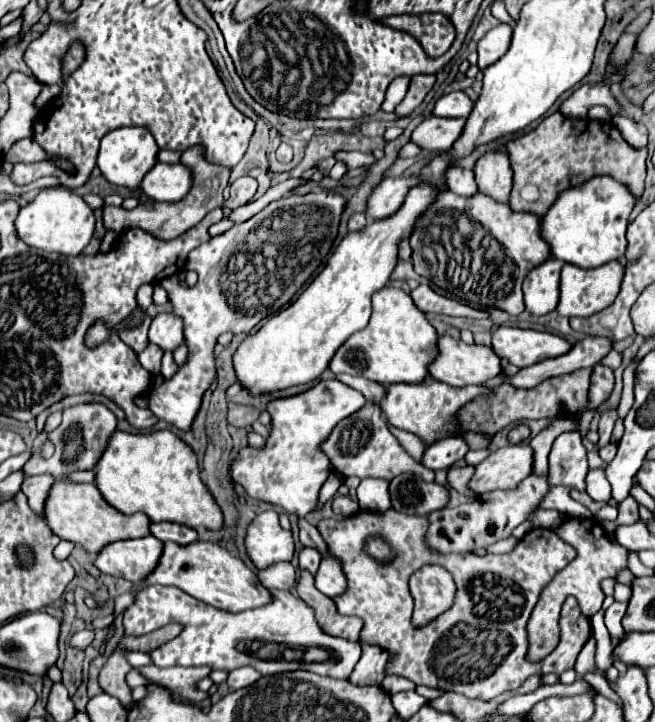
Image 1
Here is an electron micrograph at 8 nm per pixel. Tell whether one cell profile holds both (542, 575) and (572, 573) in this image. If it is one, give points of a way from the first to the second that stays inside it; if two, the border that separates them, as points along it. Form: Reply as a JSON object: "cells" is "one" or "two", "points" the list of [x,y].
{"cells":"two","points":[[555,530],[558,537],[561,537],[566,543],[569,543],[576,549],[577,555],[540,593],[538,602],[529,616],[526,627]]}

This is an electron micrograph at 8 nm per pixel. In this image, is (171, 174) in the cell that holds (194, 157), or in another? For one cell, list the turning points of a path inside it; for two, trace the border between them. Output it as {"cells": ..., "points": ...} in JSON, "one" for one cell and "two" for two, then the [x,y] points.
{"cells":"two","points":[[151,201],[177,203],[190,194],[190,191],[193,189],[194,176],[192,169],[186,167],[181,162]]}

